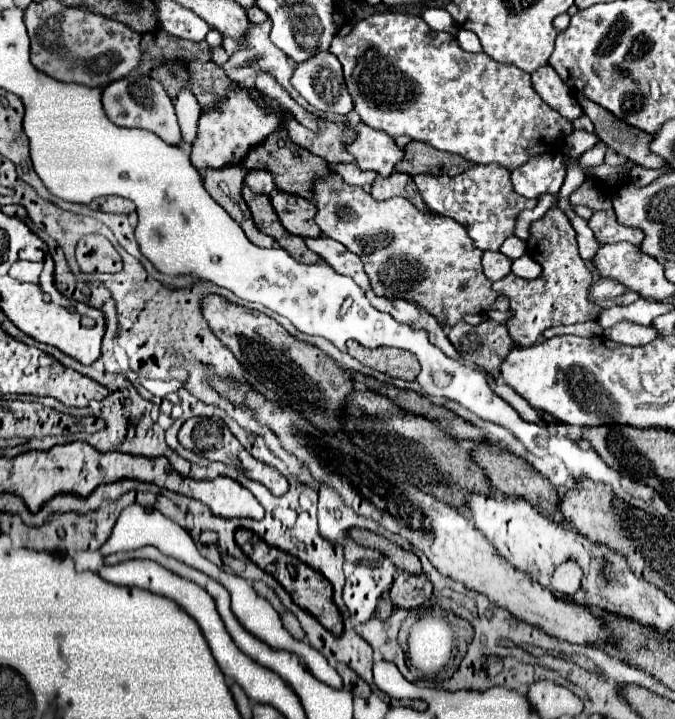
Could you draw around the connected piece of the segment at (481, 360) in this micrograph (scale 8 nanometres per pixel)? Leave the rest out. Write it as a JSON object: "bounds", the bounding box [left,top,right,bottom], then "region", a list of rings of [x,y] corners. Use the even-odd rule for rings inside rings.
{"bounds":[448,322,516,378],"region":[[[460,322],[448,332],[448,340],[458,350],[458,354],[484,370],[488,370],[494,378],[500,376],[500,366],[510,350],[516,348],[516,342],[510,338],[508,328],[500,322],[482,322],[478,326]],[[502,358],[502,362],[496,360]]]}

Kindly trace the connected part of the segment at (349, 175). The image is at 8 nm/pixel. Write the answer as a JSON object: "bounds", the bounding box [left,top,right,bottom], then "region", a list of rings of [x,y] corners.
{"bounds":[334,164,376,186],"region":[[[336,164],[334,170],[340,172],[340,176],[344,176],[344,182],[352,186],[368,186],[372,178],[376,178],[374,172],[364,172],[356,164]]]}

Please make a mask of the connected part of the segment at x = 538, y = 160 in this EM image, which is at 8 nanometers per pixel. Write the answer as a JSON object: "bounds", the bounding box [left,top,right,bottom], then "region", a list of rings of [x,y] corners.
{"bounds":[512,152,566,198],"region":[[[562,152],[534,156],[512,172],[514,190],[526,198],[538,198],[542,194],[558,194],[566,176]]]}

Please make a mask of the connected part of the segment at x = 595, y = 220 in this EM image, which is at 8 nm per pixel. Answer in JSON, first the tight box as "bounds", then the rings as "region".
{"bounds":[588,210,644,246],"region":[[[600,210],[600,212],[594,212],[592,218],[588,220],[588,226],[594,232],[594,238],[598,240],[598,244],[612,244],[612,242],[626,240],[634,246],[640,246],[640,240],[644,240],[644,232],[618,224],[612,212],[614,210]]]}

